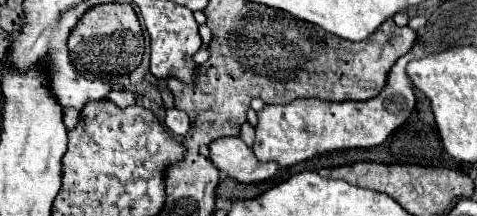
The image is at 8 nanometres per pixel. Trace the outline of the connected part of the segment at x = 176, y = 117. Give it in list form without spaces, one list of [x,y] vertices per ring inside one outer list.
[[[176,107],[166,109],[166,119],[164,121],[166,121],[168,131],[174,133],[174,135],[186,135],[188,129],[190,129],[188,115],[182,109],[176,109]]]

